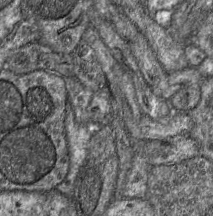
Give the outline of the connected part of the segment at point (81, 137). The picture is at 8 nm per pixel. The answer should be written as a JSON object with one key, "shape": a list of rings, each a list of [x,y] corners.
{"shape":[[[69,99],[65,118],[65,130],[70,158],[70,168],[65,180],[55,189],[63,195],[71,198],[75,182],[81,168],[86,162],[89,153],[89,143],[94,132],[92,127],[76,122]]]}

